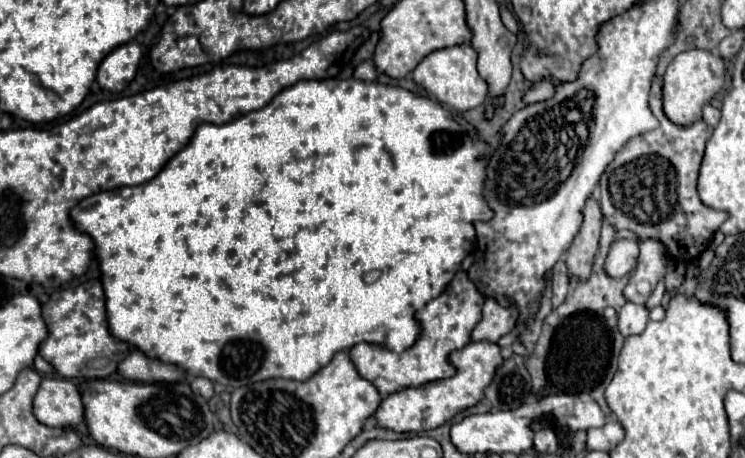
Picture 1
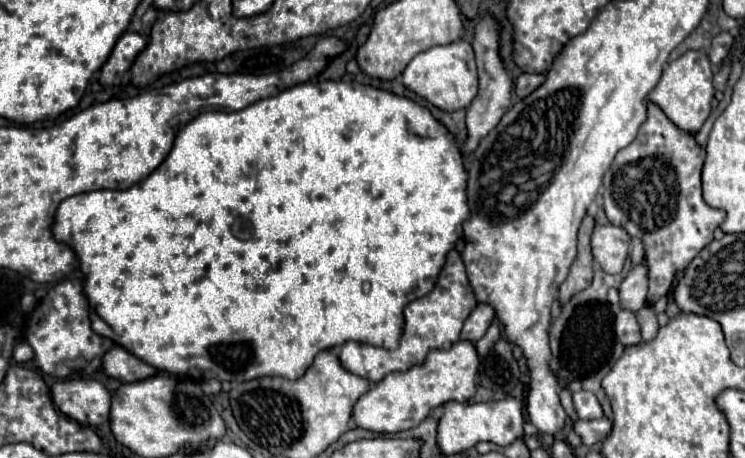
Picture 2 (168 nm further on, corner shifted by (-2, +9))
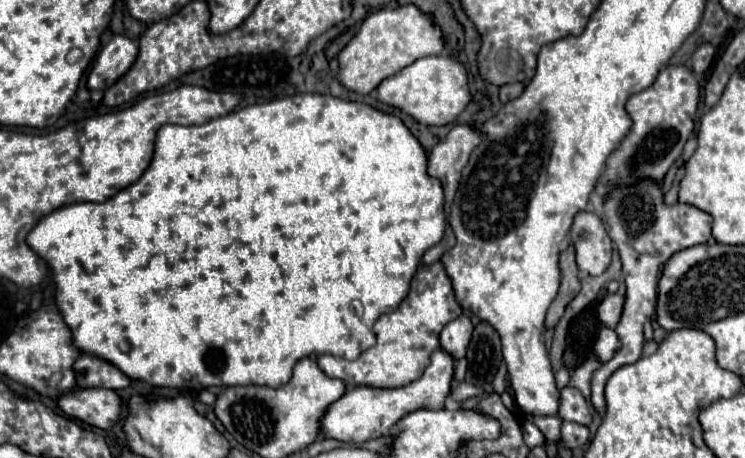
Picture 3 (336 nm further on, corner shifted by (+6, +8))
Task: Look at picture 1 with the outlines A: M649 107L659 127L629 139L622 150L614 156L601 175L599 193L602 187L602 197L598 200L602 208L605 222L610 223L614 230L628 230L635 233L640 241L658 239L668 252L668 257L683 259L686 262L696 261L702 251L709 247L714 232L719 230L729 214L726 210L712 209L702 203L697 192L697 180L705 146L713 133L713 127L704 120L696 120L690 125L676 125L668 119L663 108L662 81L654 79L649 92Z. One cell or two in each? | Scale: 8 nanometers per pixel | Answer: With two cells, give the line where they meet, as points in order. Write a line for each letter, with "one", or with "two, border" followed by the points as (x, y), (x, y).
A: one

